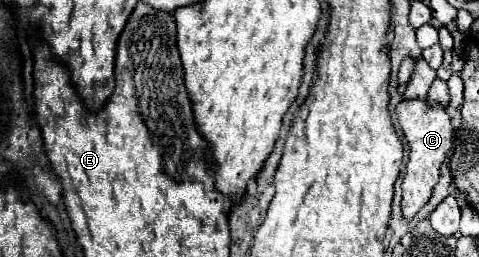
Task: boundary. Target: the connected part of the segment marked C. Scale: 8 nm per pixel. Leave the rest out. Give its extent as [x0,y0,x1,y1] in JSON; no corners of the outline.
[397,100,453,222]

